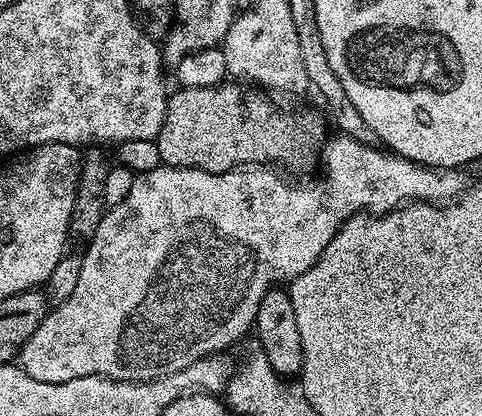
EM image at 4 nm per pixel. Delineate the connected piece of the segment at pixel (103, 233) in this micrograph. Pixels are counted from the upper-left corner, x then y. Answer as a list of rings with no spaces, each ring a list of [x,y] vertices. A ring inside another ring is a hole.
[[[337,134],[335,137],[329,138],[324,144],[324,150],[322,152],[322,164],[324,163],[324,172],[321,173],[320,179],[304,179],[301,183],[296,183],[291,187],[286,180],[283,179],[285,176],[281,174],[279,170],[273,169],[268,165],[244,165],[239,169],[233,169],[231,171],[203,171],[197,167],[165,167],[163,165],[155,167],[152,171],[141,171],[135,176],[133,185],[130,187],[129,193],[126,194],[126,199],[113,207],[107,208],[102,217],[102,221],[98,225],[98,229],[94,233],[94,237],[87,240],[86,247],[88,252],[83,252],[82,255],[82,273],[78,273],[78,286],[75,287],[74,293],[70,293],[70,297],[66,297],[66,301],[55,304],[45,314],[43,321],[38,325],[38,329],[33,333],[32,336],[24,343],[24,348],[21,349],[18,356],[19,366],[23,367],[24,372],[30,377],[34,377],[34,381],[50,381],[51,383],[57,383],[58,381],[74,381],[74,377],[90,377],[91,375],[101,375],[107,379],[121,379],[122,381],[130,381],[131,383],[146,383],[149,379],[160,379],[164,375],[173,375],[176,371],[186,369],[191,363],[197,363],[199,359],[204,359],[208,355],[215,355],[217,353],[227,352],[227,347],[231,343],[236,343],[244,334],[253,330],[253,323],[255,321],[256,306],[260,303],[262,292],[266,292],[275,288],[277,285],[288,285],[291,284],[292,280],[297,275],[306,273],[306,269],[310,265],[314,265],[314,261],[322,254],[326,249],[326,245],[330,245],[330,241],[338,233],[338,229],[342,226],[351,215],[359,215],[361,213],[383,213],[386,211],[392,211],[396,207],[402,207],[406,203],[413,201],[419,201],[421,203],[434,203],[437,205],[443,204],[445,201],[451,201],[460,194],[461,191],[465,190],[466,182],[464,183],[464,171],[455,167],[446,167],[443,169],[437,169],[434,167],[426,167],[419,163],[411,163],[410,160],[402,158],[400,155],[395,153],[389,153],[387,150],[381,149],[380,147],[371,147],[370,145],[364,145],[358,141],[354,141],[349,135]],[[256,251],[260,251],[260,283],[256,280]]]

